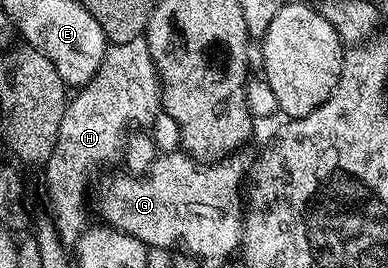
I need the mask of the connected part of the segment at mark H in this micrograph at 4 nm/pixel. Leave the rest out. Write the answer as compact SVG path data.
M145 35L132 38L132 42L110 44L98 73L69 97L64 118L60 118L56 146L52 146L52 154L44 165L46 196L50 199L48 215L63 244L77 245L88 227L86 191L90 183L91 188L95 183L94 175L109 164L118 164L123 159L123 148L132 126L153 125L161 108L162 82L158 79Z

